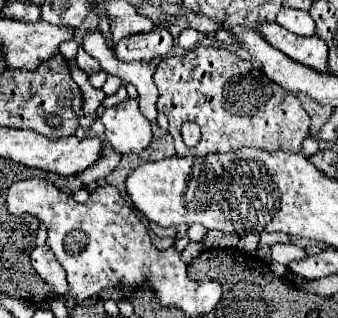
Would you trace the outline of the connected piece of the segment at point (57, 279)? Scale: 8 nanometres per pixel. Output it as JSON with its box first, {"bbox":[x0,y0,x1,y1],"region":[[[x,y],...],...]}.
{"bbox":[31,244,67,300],"region":[[[45,244],[45,246],[37,246],[31,252],[31,264],[35,266],[35,270],[39,272],[39,276],[43,280],[47,280],[53,290],[55,290],[55,300],[61,298],[65,300],[65,292],[67,292],[67,280],[65,280],[65,270],[59,266],[59,262],[55,260],[53,250]]]}

